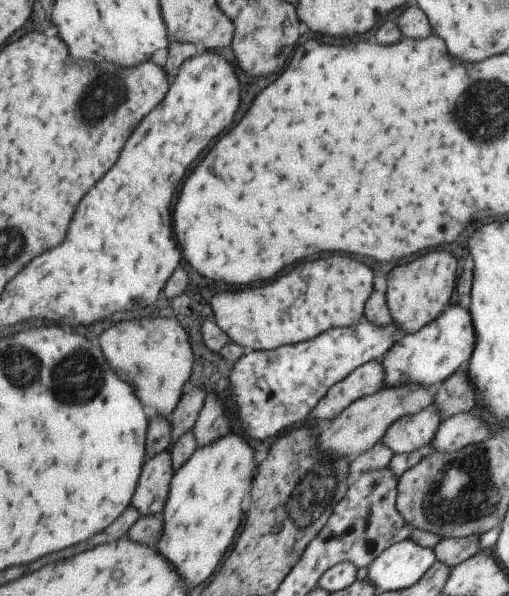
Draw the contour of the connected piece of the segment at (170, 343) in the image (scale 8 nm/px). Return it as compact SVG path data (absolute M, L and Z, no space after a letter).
M177 316L175 320L145 318L121 322L101 336L101 344L103 350L107 350L107 358L111 358L111 366L115 366L123 378L139 386L139 398L149 411L159 412L171 420L181 404L185 384L191 380L195 368L195 352L184 322Z

